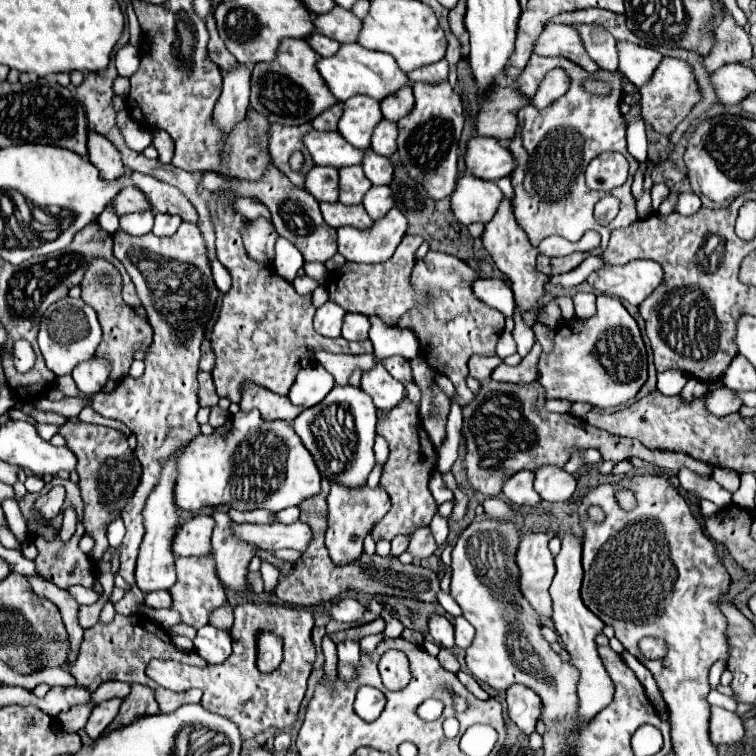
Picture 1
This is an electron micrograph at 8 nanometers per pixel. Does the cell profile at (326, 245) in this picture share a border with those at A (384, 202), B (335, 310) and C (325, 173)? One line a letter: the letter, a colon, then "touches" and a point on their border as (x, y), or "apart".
A: apart
B: apart
C: touches (311, 195)

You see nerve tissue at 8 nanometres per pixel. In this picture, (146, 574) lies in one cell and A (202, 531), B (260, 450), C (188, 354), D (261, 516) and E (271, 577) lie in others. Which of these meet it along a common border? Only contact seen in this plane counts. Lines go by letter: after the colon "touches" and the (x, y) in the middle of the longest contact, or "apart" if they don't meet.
A: touches (171, 540)
B: touches (173, 479)
C: touches (143, 515)
D: apart
E: apart

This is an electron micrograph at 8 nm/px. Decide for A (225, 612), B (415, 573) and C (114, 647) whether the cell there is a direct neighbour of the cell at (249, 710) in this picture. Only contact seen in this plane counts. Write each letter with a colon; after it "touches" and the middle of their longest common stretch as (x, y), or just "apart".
A: touches (233, 617)
B: touches (300, 608)
C: touches (201, 694)

